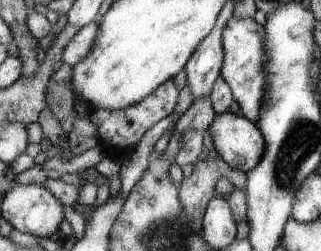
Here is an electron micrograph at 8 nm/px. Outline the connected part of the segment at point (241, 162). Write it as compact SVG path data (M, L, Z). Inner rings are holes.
M215 114L210 130L213 150L233 169L247 173L259 164L266 152L258 125L244 114Z

